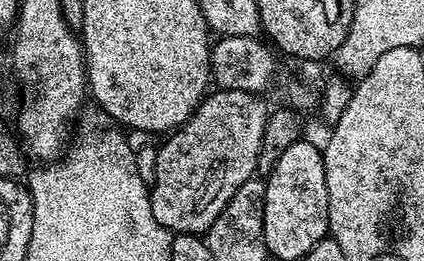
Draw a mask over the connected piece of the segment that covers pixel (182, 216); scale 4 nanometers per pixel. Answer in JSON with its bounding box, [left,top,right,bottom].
[150,90,270,234]

